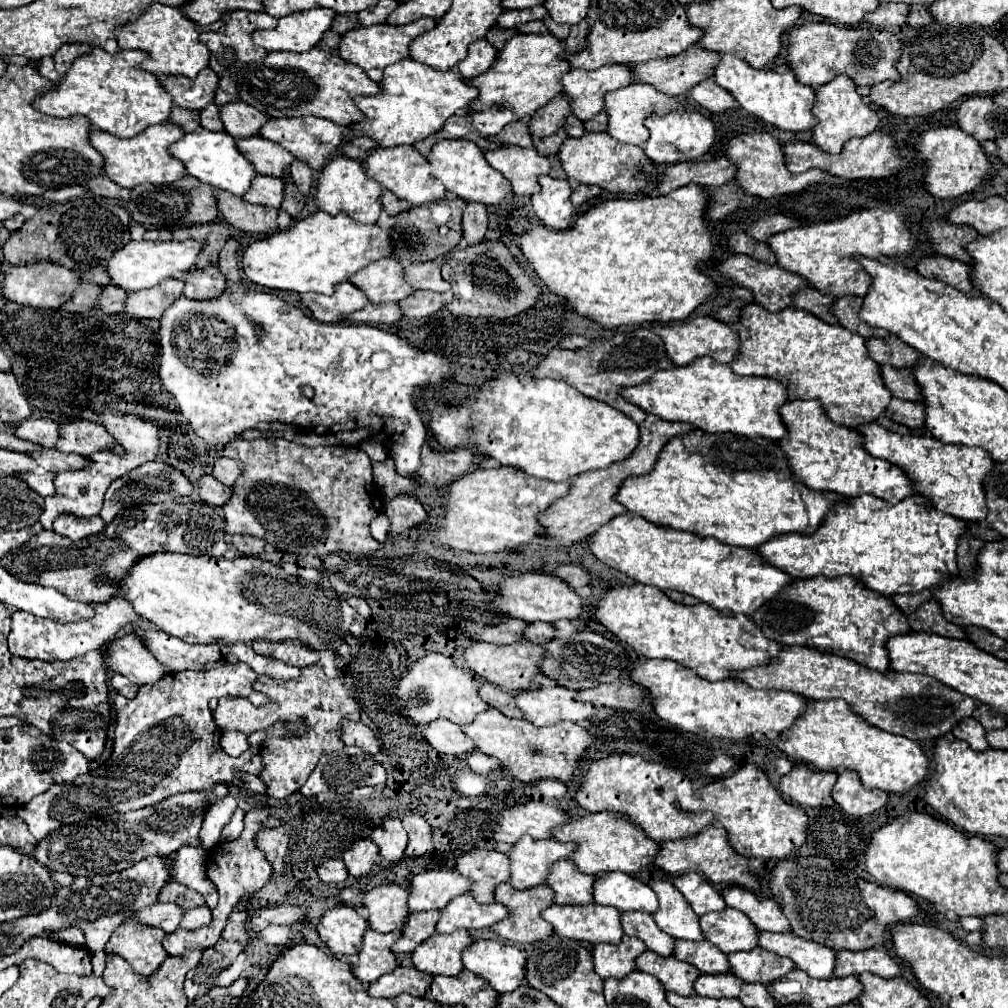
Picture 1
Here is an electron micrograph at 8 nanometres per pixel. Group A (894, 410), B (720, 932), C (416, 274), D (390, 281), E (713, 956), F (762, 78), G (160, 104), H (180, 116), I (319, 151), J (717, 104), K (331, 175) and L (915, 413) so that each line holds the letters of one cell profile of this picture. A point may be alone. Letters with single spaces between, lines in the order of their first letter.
A L
B
C
D
E
F
G
H
I
J
K

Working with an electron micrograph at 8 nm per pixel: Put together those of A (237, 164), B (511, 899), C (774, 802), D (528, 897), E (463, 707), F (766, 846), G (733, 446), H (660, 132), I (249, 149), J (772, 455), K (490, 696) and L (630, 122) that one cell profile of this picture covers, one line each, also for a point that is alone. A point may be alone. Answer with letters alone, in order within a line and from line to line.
A
B D
C F
E
G J
H
I
K
L

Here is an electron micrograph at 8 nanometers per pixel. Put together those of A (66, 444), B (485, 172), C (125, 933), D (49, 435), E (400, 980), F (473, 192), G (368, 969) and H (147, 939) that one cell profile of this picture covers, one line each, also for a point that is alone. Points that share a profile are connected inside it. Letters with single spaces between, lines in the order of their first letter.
A
B F
C H
D
E
G

